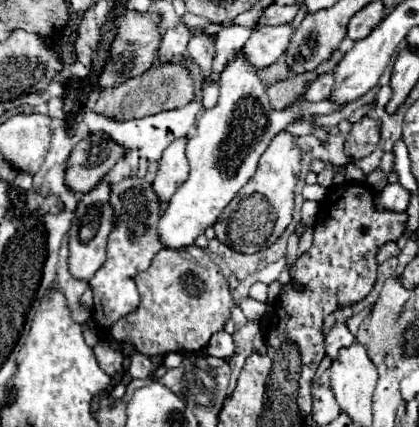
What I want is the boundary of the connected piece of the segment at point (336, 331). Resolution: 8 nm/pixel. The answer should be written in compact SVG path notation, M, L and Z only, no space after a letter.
M336 325L328 335L326 335L326 355L334 361L338 357L338 351L352 345L354 335L348 331L346 325Z

